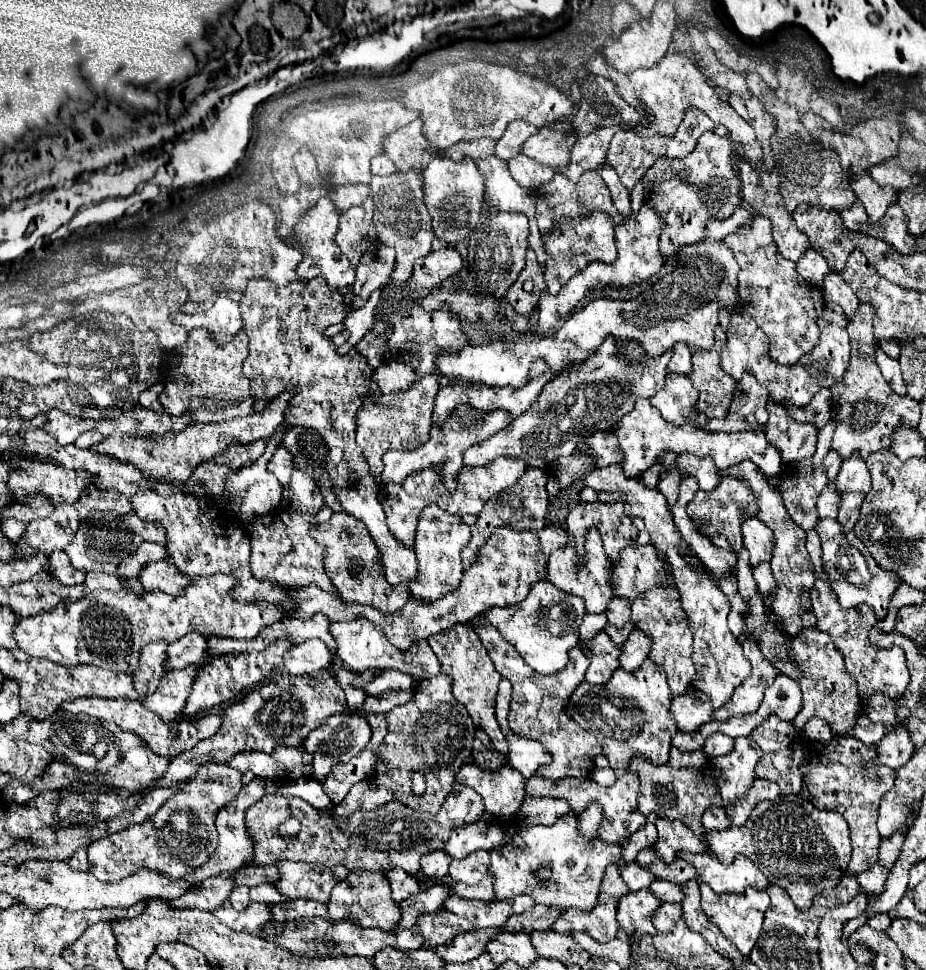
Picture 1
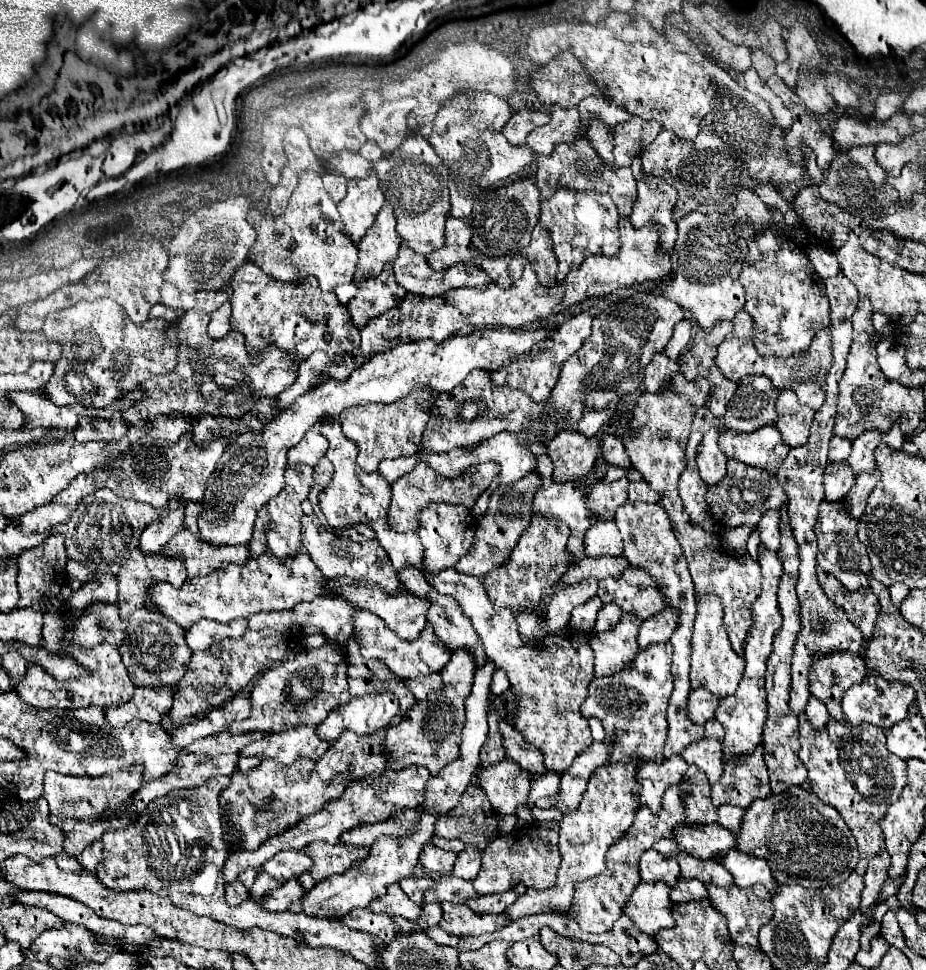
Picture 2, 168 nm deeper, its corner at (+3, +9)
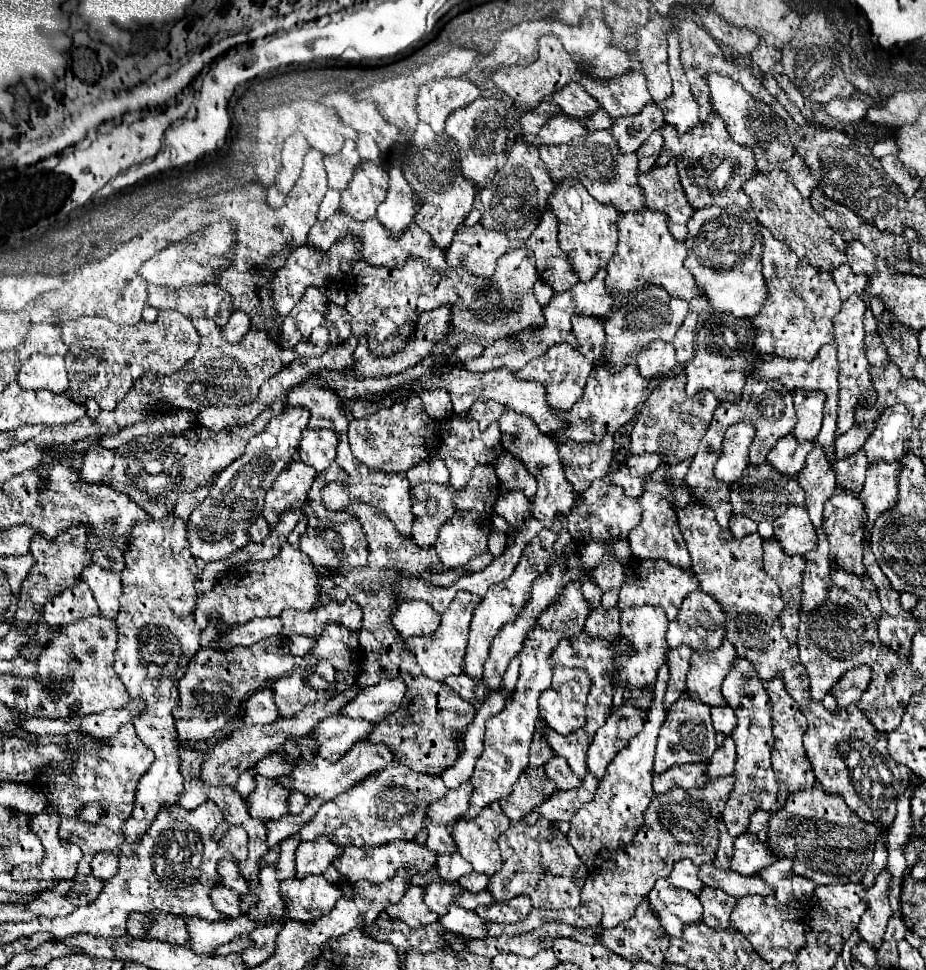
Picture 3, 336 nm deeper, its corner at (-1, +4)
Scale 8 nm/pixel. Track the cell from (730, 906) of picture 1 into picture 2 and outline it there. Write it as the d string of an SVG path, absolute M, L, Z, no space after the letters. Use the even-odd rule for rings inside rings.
M708 884L706 886L708 892L710 892L710 904L720 910L726 920L728 920L728 928L730 928L730 936L732 940L738 944L738 946L748 946L752 950L760 950L760 944L758 944L758 930L768 924L774 916L774 906L772 906L772 900L770 900L770 892L766 888L762 888L762 884L756 884L752 888L742 890L738 886L730 886L730 888L718 888L714 884Z

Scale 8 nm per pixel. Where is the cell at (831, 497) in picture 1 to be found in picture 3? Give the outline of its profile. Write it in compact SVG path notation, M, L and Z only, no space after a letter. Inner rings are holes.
M862 449L858 453L850 455L848 459L834 461L834 473L836 473L838 487L856 497L862 491L866 467L868 467L868 461L866 461L866 453L862 453Z

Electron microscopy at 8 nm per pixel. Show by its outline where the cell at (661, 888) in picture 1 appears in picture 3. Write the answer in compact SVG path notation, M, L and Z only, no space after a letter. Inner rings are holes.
M704 887L698 895L704 913L702 921L710 927L726 927L730 925L730 909L734 909L734 897L726 895L722 889L714 887Z

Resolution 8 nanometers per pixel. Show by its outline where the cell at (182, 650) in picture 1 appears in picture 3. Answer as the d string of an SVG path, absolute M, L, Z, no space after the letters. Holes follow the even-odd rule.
M268 617L268 619L252 619L244 625L238 625L234 629L230 629L228 633L222 633L220 637L220 645L222 649L230 649L234 645L254 645L260 639L272 637L282 633L282 623L278 617Z

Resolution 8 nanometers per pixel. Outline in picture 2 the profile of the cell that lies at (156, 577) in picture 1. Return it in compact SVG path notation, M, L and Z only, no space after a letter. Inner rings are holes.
M190 532L176 534L174 540L166 544L166 554L184 554L188 576L206 576L226 564L248 564L250 550L246 546L222 546L212 548L202 540L194 540ZM184 536L184 540L182 540Z

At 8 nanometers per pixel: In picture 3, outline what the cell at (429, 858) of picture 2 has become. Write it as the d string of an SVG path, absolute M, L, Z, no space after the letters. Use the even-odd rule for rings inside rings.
M460 853L436 855L436 871L444 881L458 881L462 875L472 871L472 865L462 859Z

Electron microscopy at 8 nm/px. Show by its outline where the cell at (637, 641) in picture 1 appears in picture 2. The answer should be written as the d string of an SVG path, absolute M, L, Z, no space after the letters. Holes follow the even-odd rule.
M666 608L650 616L648 620L644 620L640 628L640 636L638 636L640 648L648 648L650 644L668 642L670 636L674 634L674 624L678 624L678 612L674 612L674 608Z

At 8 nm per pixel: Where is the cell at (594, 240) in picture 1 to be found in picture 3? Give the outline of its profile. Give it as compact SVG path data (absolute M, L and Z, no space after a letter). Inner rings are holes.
M566 177L556 185L556 191L550 195L550 209L558 219L558 241L560 247L566 251L570 265L574 267L574 273L578 275L580 281L590 281L600 269L608 265L612 255L616 253L618 245L618 211L612 205L604 205L596 201L586 187L574 179Z

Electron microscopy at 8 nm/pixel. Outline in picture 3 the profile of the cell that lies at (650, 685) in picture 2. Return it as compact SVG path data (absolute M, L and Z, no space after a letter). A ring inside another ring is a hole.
M680 645L678 649L666 651L666 665L670 669L670 679L668 679L668 687L666 687L666 695L664 695L666 709L682 695L682 691L686 687L686 673L688 673L688 665L690 665L690 655L692 655L692 649L686 645Z

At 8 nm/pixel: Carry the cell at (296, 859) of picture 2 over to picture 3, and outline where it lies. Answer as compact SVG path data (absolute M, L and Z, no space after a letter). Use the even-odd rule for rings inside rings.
M318 837L318 841L308 841L298 845L296 849L296 879L306 875L322 875L334 857L338 857L342 849L326 837Z

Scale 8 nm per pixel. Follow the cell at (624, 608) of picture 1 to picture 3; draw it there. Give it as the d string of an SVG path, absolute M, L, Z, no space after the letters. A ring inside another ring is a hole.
M640 559L640 561L634 561L620 591L618 591L618 603L616 607L620 611L628 609L628 607L634 607L634 605L654 605L654 607L662 607L666 617L670 621L676 619L678 615L678 609L682 605L682 599L692 593L694 589L698 589L698 581L694 575L686 575L682 573L682 569L674 567L674 565L668 565L664 561L648 561L648 559Z

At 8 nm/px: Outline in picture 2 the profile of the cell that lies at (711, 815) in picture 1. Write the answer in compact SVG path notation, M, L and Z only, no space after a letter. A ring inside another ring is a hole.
M720 806L718 814L720 814L720 820L718 820L720 826L728 828L730 832L738 832L738 828L742 826L744 808L738 808L738 806Z

